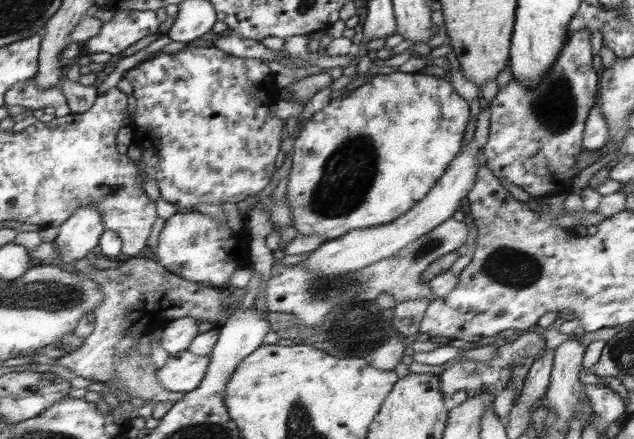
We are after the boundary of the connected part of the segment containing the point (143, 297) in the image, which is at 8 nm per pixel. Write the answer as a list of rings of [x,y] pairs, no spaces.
[[[127,257],[119,258],[119,262],[122,263],[119,269],[122,277],[112,269],[96,270],[86,276],[104,290],[104,302],[93,311],[95,328],[85,338],[80,350],[56,359],[57,364],[68,368],[75,376],[96,380],[97,386],[114,379],[118,361],[136,351],[142,335],[152,334],[156,329],[163,330],[174,318],[194,317],[199,323],[217,323],[227,302],[221,288],[173,275],[155,259]]]

